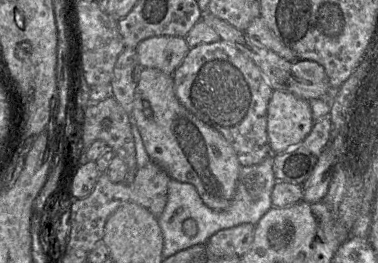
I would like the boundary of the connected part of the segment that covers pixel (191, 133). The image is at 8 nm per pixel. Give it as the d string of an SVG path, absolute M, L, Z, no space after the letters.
M142 68L134 93L130 118L131 124L136 124L138 127L151 161L162 167L170 178L192 184L203 203L210 209L224 211L229 208L241 169L237 154L221 133L199 120L179 102L175 95L172 75L155 68Z

